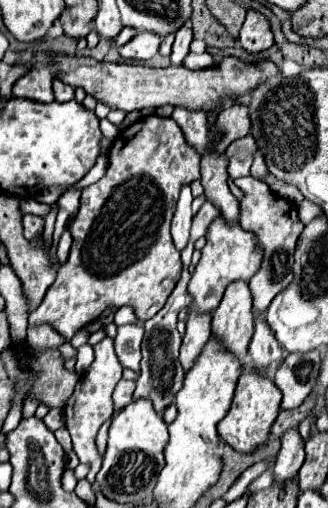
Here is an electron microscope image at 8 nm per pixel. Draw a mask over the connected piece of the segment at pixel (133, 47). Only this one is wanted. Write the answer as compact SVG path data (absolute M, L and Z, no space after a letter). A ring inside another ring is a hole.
M136 34L126 46L118 48L118 54L126 60L150 60L158 48L162 38L156 38L156 34Z

